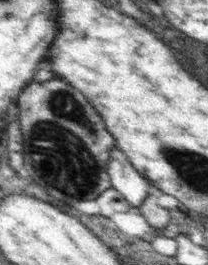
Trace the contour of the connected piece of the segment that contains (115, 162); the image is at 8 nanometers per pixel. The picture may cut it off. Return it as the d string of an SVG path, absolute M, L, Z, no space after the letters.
M117 146L110 151L107 173L113 189L116 189L133 207L140 207L149 195L150 181L131 164Z

